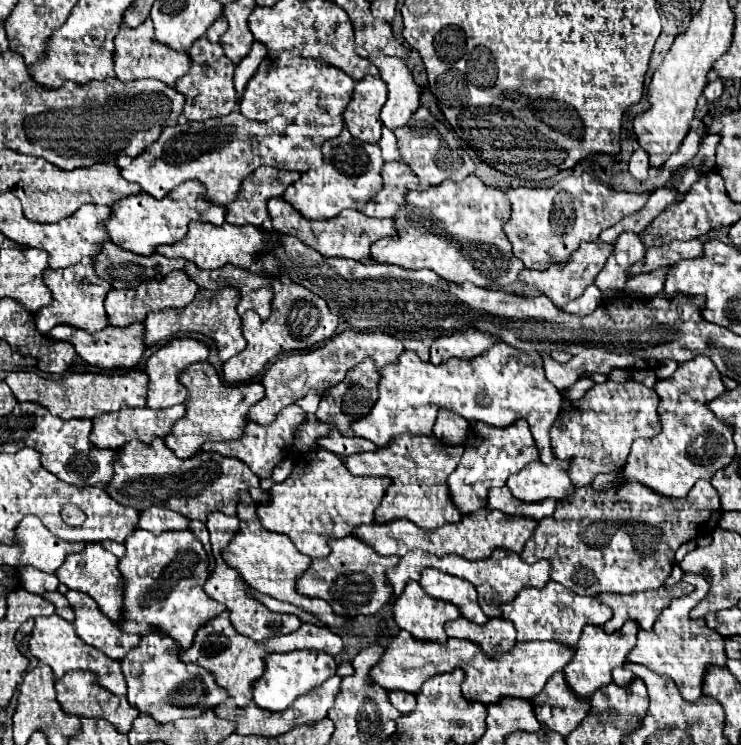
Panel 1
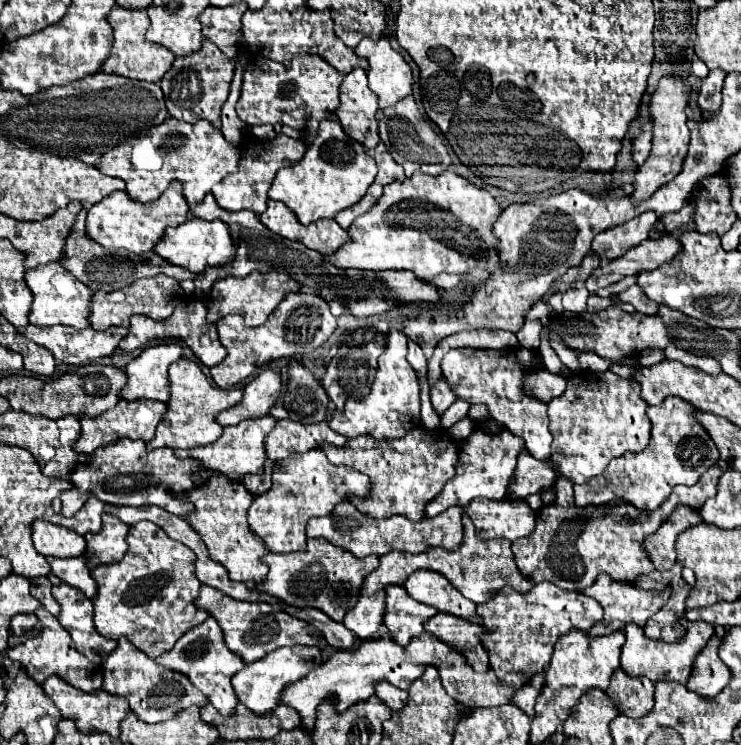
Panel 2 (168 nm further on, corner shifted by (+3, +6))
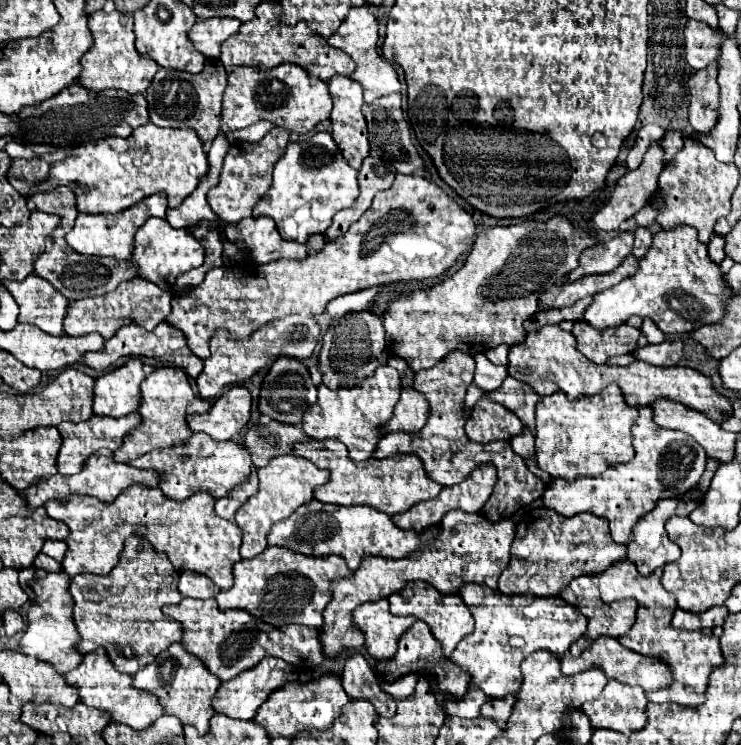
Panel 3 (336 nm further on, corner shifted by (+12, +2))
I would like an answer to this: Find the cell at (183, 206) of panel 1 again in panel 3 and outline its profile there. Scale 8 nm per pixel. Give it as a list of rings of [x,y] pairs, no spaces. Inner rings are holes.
[[[154,194],[154,196],[148,196],[148,198],[140,200],[138,204],[118,212],[118,214],[78,214],[74,228],[66,236],[66,242],[78,254],[112,256],[116,260],[128,260],[128,256],[132,252],[132,236],[136,234],[136,228],[140,228],[140,224],[144,224],[144,220],[148,216],[164,218],[166,208],[168,208],[166,206],[166,196],[164,194]]]

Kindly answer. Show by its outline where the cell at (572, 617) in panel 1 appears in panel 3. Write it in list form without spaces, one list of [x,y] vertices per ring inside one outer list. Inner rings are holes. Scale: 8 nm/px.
[[[476,582],[464,584],[460,588],[460,596],[470,608],[476,620],[476,626],[472,634],[464,636],[458,642],[456,650],[450,654],[450,662],[468,672],[470,676],[468,688],[480,688],[488,698],[504,698],[508,694],[516,694],[520,686],[520,662],[526,656],[530,656],[536,650],[548,650],[556,656],[562,656],[570,648],[570,644],[584,634],[584,624],[588,624],[586,618],[580,612],[576,612],[576,608],[572,608],[570,604],[564,604],[564,600],[560,600],[558,596],[532,598],[532,593],[529,591],[508,596],[498,594],[498,590],[492,590],[486,584],[476,584]]]

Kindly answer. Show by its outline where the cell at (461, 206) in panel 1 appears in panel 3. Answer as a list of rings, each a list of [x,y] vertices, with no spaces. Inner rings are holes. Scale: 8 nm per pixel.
[[[396,174],[394,184],[378,192],[372,206],[362,214],[350,230],[324,244],[320,252],[308,252],[306,260],[274,260],[264,266],[220,266],[212,268],[204,282],[192,292],[184,292],[172,298],[172,312],[164,318],[168,324],[184,332],[188,348],[198,358],[208,358],[208,342],[216,330],[226,330],[232,340],[244,340],[258,328],[284,318],[288,314],[318,316],[324,312],[326,304],[336,296],[358,292],[370,286],[410,282],[422,278],[436,278],[454,266],[458,256],[468,252],[474,244],[474,222],[466,210],[462,210],[452,198],[448,198],[434,182],[422,176]]]

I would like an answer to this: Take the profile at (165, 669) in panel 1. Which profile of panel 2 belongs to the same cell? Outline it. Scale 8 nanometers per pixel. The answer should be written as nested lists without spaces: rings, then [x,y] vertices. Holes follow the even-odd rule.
[[[119,638],[117,650],[113,650],[109,658],[103,662],[103,690],[109,694],[127,698],[131,710],[143,722],[149,722],[149,724],[165,722],[169,720],[169,716],[175,716],[183,708],[189,708],[189,706],[203,708],[209,702],[203,692],[197,692],[197,688],[193,688],[191,680],[185,674],[163,668],[161,664],[145,656],[145,652],[135,648],[125,638]]]

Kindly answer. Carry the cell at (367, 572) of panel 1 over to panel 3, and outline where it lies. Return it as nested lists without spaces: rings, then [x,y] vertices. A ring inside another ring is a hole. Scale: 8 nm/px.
[[[266,548],[260,556],[232,566],[234,586],[220,590],[216,602],[220,610],[246,610],[274,628],[292,622],[320,628],[324,624],[322,612],[332,598],[330,582],[338,578],[340,570],[348,570],[340,556],[300,556],[298,552],[284,552],[284,548]]]

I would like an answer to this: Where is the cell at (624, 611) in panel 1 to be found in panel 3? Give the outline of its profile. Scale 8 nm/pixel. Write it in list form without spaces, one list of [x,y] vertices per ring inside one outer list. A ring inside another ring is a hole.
[[[582,576],[572,580],[560,592],[560,598],[578,608],[588,618],[588,636],[618,638],[628,626],[632,626],[632,620],[636,620],[636,602],[626,598],[604,604],[598,596],[596,582],[590,576],[586,578],[588,580],[582,580]]]

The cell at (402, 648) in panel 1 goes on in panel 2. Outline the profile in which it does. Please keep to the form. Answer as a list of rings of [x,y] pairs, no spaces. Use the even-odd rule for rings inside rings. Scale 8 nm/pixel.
[[[423,632],[421,636],[413,638],[409,646],[399,646],[391,636],[383,636],[383,638],[367,640],[357,648],[337,650],[327,662],[319,664],[313,672],[309,672],[309,676],[305,676],[305,680],[297,680],[297,684],[289,684],[289,688],[285,688],[285,696],[281,702],[297,708],[301,712],[305,726],[313,728],[315,708],[323,698],[329,698],[329,696],[339,698],[337,710],[343,712],[345,708],[353,706],[355,702],[367,700],[369,696],[373,696],[375,686],[383,680],[391,682],[397,688],[407,690],[413,680],[423,676],[423,670],[429,664],[439,668],[441,682],[443,682],[445,690],[449,692],[449,696],[453,696],[457,702],[461,702],[469,708],[501,706],[501,704],[509,702],[515,696],[515,692],[529,682],[529,676],[523,672],[515,672],[513,682],[499,680],[495,676],[493,668],[489,668],[487,672],[477,672],[457,648],[453,648],[451,644],[439,640],[437,636],[433,636],[429,632]]]

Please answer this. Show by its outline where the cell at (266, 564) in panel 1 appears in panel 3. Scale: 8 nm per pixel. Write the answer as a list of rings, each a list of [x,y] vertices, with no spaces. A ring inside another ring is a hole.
[[[132,484],[112,504],[104,504],[90,496],[72,494],[66,500],[48,500],[44,508],[50,518],[60,520],[70,528],[66,540],[68,552],[62,560],[62,568],[72,578],[82,572],[102,576],[108,574],[116,566],[126,538],[138,536],[150,542],[156,552],[164,552],[178,572],[192,570],[204,574],[220,590],[228,590],[234,584],[230,568],[238,562],[240,528],[228,520],[220,520],[212,512],[214,502],[216,500],[212,500],[212,496],[204,496],[204,492],[176,502],[162,496],[158,488]]]

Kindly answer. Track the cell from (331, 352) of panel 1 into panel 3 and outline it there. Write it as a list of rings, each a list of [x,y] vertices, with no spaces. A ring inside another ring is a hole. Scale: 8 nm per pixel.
[[[242,386],[226,390],[206,414],[188,414],[192,432],[204,432],[214,440],[232,440],[250,420],[250,392]]]

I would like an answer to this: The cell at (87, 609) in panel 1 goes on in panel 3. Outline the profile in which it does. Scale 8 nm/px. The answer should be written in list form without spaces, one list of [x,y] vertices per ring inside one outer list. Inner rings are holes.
[[[62,570],[58,574],[50,572],[42,580],[30,580],[28,586],[34,592],[34,600],[28,610],[28,624],[24,630],[24,636],[20,640],[20,652],[28,656],[36,656],[42,662],[48,662],[56,668],[56,672],[64,674],[76,664],[80,664],[82,656],[76,652],[76,644],[80,642],[80,636],[76,632],[74,620],[72,620],[72,598],[68,596],[68,584],[70,576]]]

